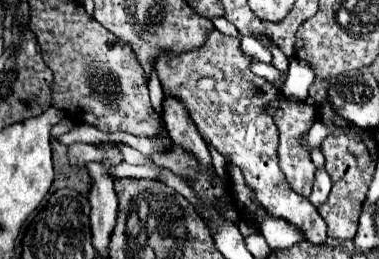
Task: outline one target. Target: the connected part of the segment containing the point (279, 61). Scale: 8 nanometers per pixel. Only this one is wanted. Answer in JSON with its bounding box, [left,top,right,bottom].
[258,39,288,75]

